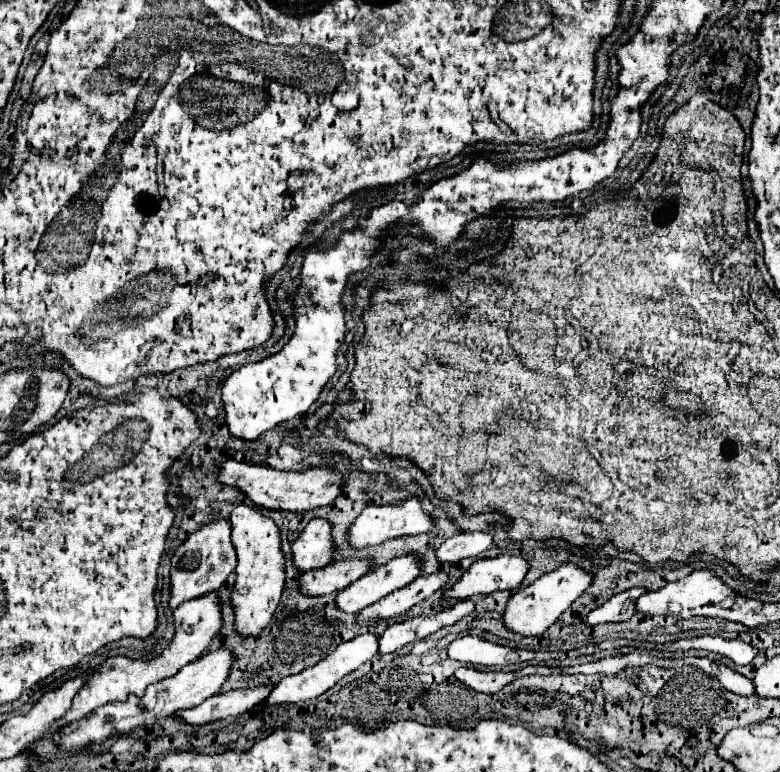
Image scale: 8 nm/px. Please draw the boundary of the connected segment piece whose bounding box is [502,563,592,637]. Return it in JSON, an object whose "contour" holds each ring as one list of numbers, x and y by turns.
{"contour":[[564,563,556,571,550,571,536,579,532,585,518,589,506,603,502,621,504,627,512,633,524,635,524,637,538,637,542,635,556,619,582,595,582,591,592,583,592,575,584,569,580,569,574,563]]}

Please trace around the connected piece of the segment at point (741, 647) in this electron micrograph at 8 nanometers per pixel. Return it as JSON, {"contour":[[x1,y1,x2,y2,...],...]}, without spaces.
{"contour":[[696,637,694,649,704,649,710,653,718,653,736,665,750,665,756,657,758,649,744,643,744,641,726,641,722,637]]}

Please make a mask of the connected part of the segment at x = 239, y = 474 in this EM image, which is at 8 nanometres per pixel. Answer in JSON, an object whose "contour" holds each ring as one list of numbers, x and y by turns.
{"contour":[[234,459,216,463,216,473,220,483,244,493,252,501,252,505,274,511,290,511,290,513,312,511,316,507,324,507,332,503,340,491,340,481,342,481,342,475,330,467,308,467,306,471,276,471,270,467,238,463]]}

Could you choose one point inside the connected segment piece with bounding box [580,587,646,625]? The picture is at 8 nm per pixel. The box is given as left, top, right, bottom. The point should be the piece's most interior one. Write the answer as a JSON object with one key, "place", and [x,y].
{"place":[620,607]}

